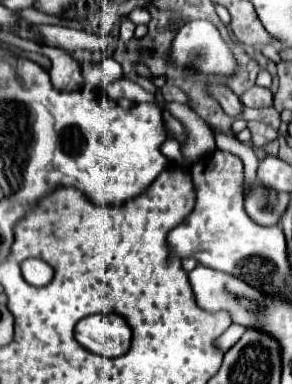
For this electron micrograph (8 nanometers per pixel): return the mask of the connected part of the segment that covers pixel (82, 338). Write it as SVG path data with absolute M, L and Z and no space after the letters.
M90 315L76 325L76 341L102 357L120 357L130 349L132 329L122 315Z

